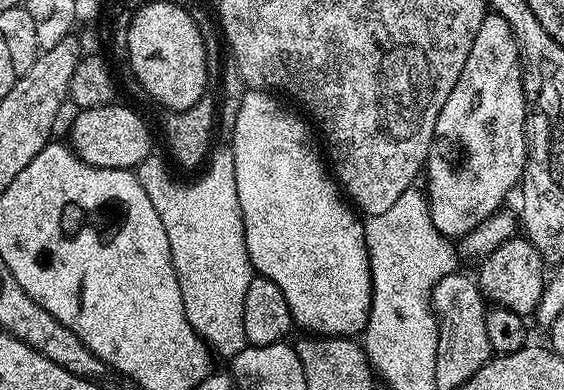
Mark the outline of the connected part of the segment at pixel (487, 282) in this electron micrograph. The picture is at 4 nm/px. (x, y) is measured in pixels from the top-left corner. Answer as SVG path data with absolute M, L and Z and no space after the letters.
M517 234L512 239L502 242L498 250L479 261L478 268L478 283L485 301L500 305L523 318L531 317L535 313L546 283L546 265L540 251L523 235Z

